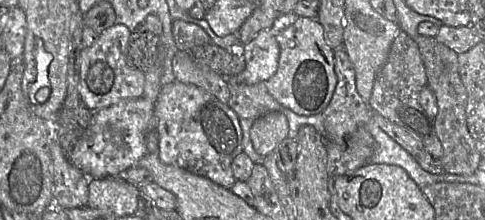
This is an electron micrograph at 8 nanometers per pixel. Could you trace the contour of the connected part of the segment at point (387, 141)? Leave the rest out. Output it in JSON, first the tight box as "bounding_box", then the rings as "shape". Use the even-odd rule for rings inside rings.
{"bounding_box":[363,117,441,187],"shape":[[[373,117],[363,127],[375,140],[375,150],[369,164],[400,166],[419,187],[441,181],[440,174],[432,174],[423,170],[416,159],[382,130]]]}

